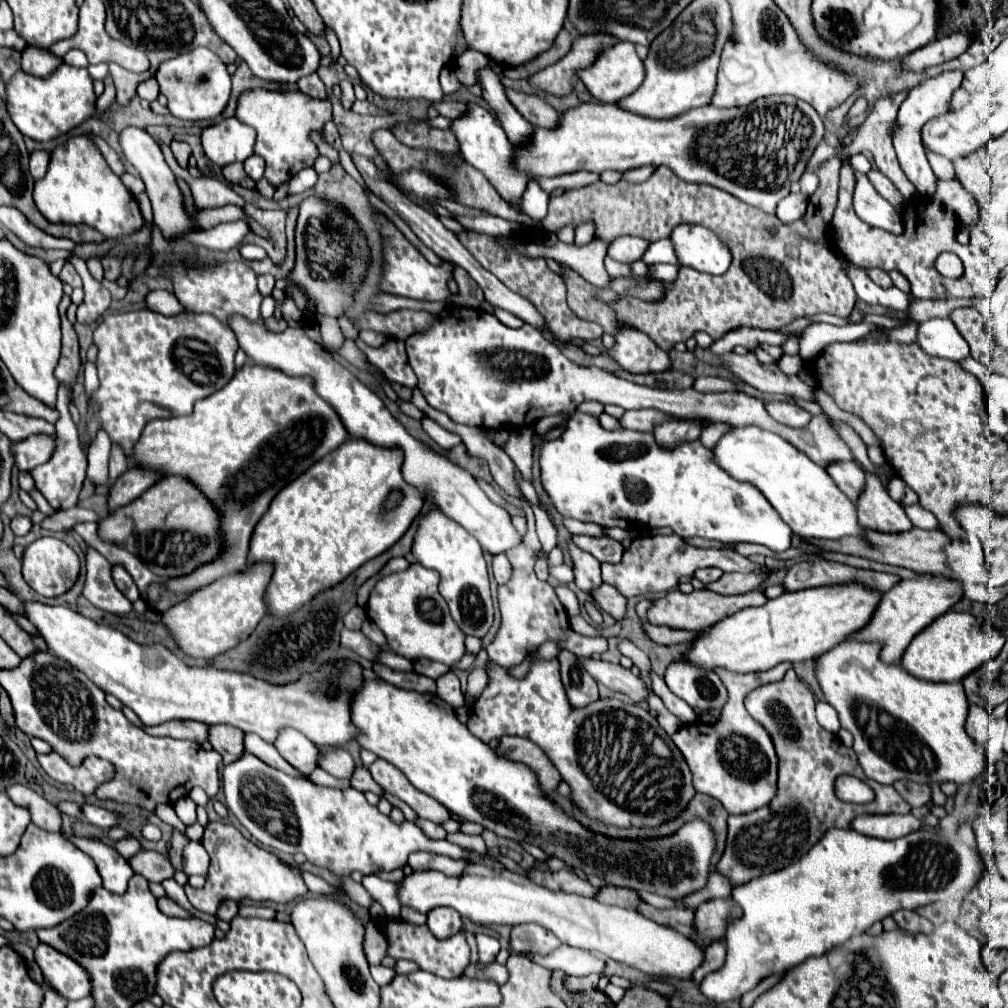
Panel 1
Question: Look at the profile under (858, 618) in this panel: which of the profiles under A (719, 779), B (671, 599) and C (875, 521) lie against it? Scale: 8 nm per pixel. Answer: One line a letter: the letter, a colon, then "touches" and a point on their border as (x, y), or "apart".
A: touches (751, 671)
B: touches (733, 614)
C: apart

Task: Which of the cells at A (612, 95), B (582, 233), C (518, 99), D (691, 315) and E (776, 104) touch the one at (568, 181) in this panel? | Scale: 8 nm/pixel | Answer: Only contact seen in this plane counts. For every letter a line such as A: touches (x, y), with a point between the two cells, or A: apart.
A: apart
B: apart
C: apart
D: touches (583, 186)
E: touches (567, 173)

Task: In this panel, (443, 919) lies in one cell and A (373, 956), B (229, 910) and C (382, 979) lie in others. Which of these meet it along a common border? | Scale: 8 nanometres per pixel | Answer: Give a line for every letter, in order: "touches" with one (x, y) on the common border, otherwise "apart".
A: apart
B: apart
C: apart

